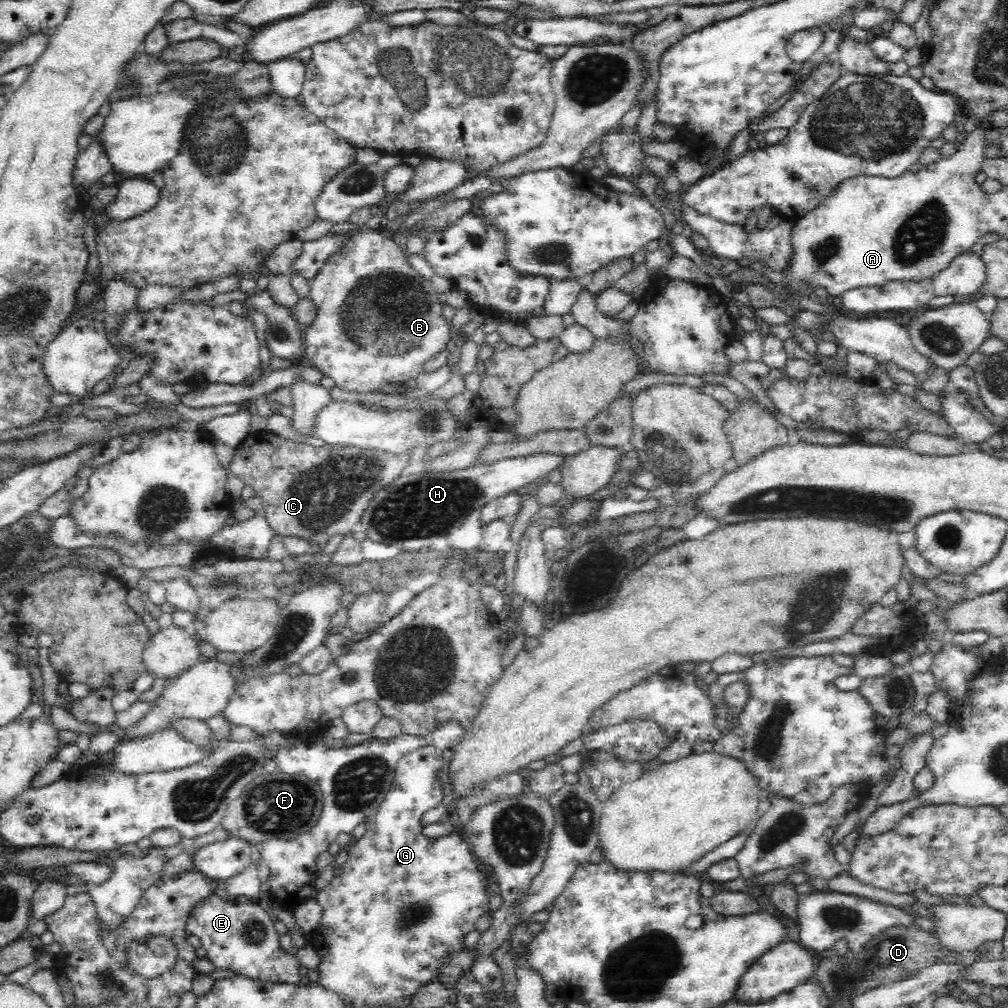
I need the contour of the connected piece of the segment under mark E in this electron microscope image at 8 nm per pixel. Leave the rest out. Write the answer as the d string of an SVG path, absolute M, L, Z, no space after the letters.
M217 895L194 904L187 918L187 924L181 937L192 934L197 936L205 957L214 968L231 970L236 975L264 982L286 982L299 984L305 981L300 975L300 966L295 949L281 946L281 935L276 931L274 916L262 904L239 903L236 899L222 899Z

